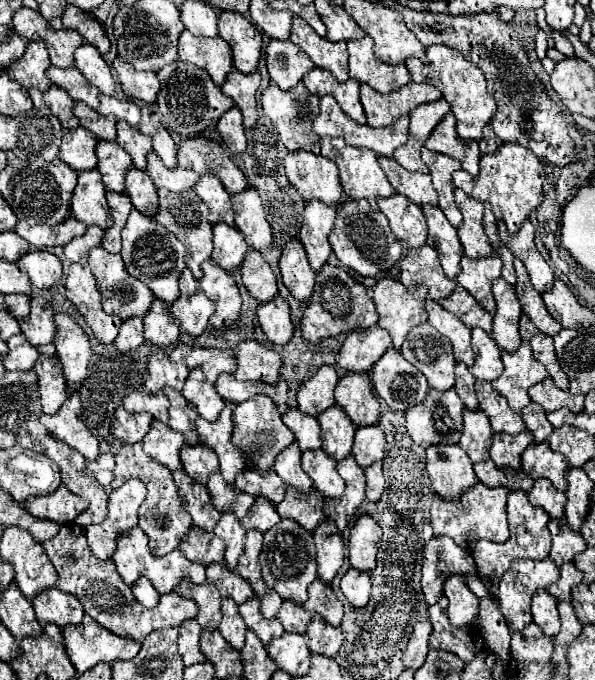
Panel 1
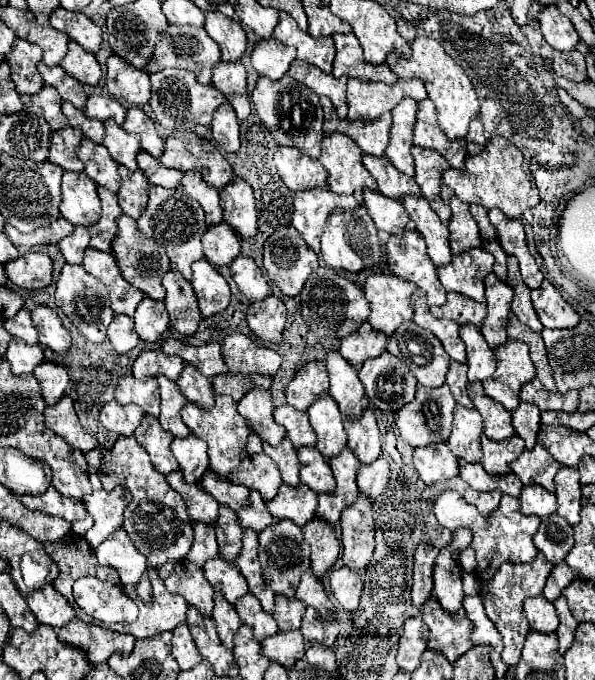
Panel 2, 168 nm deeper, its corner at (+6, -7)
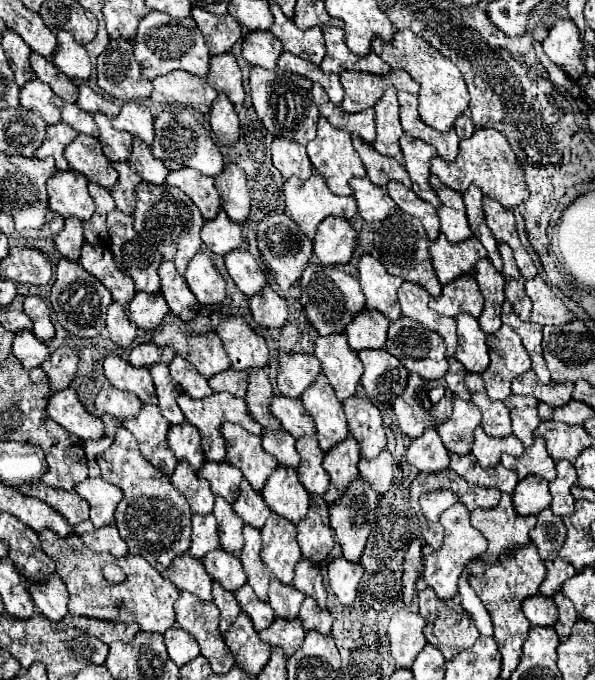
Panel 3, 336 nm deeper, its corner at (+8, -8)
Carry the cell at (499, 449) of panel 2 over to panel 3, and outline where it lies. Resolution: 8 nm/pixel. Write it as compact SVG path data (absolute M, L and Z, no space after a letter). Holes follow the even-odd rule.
M476 428L474 432L476 442L472 446L472 454L476 456L478 464L482 468L494 468L500 464L500 456L508 452L510 456L520 456L524 452L524 446L516 436L506 436L506 438L492 438L482 432L482 428Z

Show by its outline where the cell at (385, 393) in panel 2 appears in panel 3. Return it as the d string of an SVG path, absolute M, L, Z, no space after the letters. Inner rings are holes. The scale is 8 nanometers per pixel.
M364 350L358 354L364 364L362 388L374 402L392 404L406 388L408 370L386 350Z

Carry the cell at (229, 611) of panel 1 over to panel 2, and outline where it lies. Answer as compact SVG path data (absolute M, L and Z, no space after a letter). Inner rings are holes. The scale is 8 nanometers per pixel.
M220 593L214 595L214 613L212 613L212 619L216 621L218 635L220 635L222 643L224 643L228 649L232 649L232 647L234 647L234 643L232 643L234 633L238 631L238 627L240 627L242 623L240 623L240 617L238 617L234 605L228 603Z

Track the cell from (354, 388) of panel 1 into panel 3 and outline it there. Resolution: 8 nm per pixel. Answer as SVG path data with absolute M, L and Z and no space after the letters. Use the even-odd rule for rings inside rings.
M344 334L320 336L314 346L316 358L322 362L322 372L330 380L336 398L340 402L352 398L356 394L356 386L360 384L360 376L364 372L360 358L356 352L348 348Z

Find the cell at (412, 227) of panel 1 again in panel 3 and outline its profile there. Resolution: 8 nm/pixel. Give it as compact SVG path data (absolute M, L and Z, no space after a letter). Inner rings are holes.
M368 178L352 180L352 190L358 202L358 214L370 224L386 220L396 210L396 202L388 196L386 188L372 184Z

